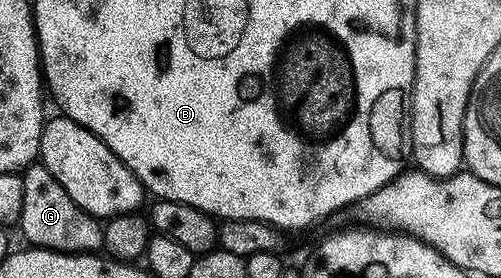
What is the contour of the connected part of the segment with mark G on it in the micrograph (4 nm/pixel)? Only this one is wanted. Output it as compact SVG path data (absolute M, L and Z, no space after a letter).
M42 163L31 164L21 173L21 177L24 182L24 210L20 229L22 228L22 236L26 239L27 245L47 248L53 252L88 252L91 254L97 253L102 248L103 221L99 217L88 214L88 210L76 206L76 202L72 202L72 198L68 198L68 190L64 190L64 186L60 186L60 182L56 182L56 178L52 178L52 174Z

